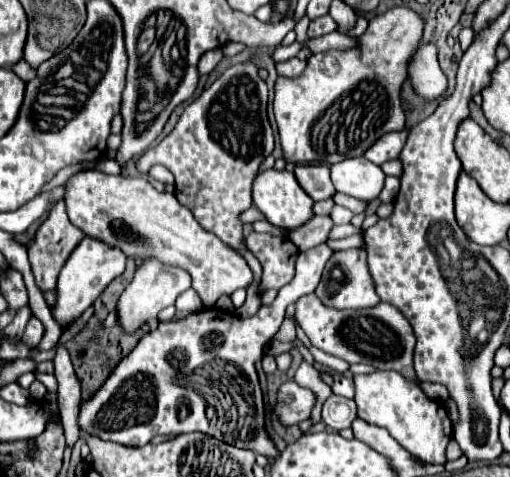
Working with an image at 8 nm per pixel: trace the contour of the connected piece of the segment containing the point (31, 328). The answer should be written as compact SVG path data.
M33 316L25 328L21 341L28 347L34 348L41 341L44 331L45 329L41 321Z

